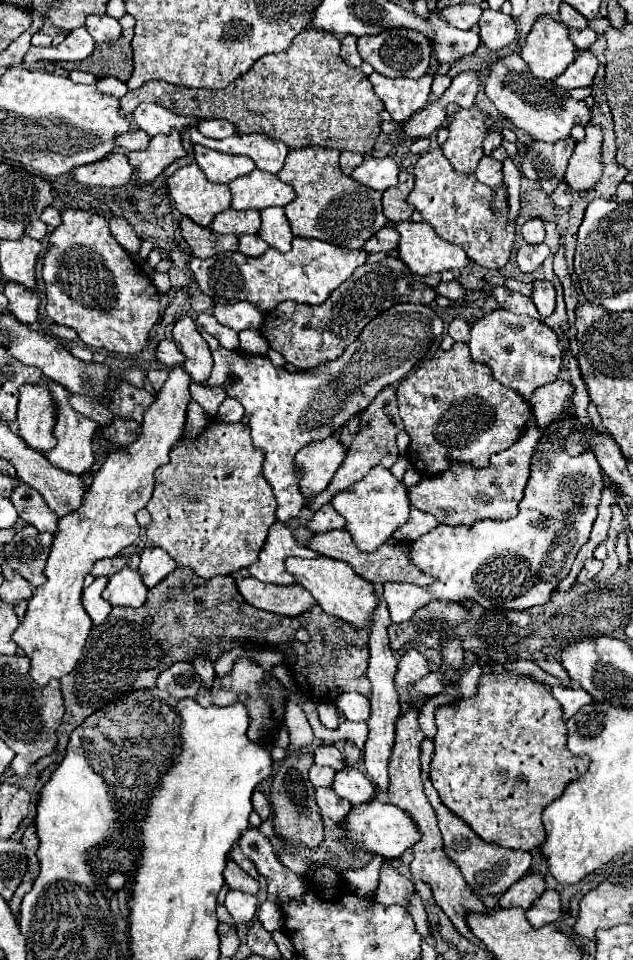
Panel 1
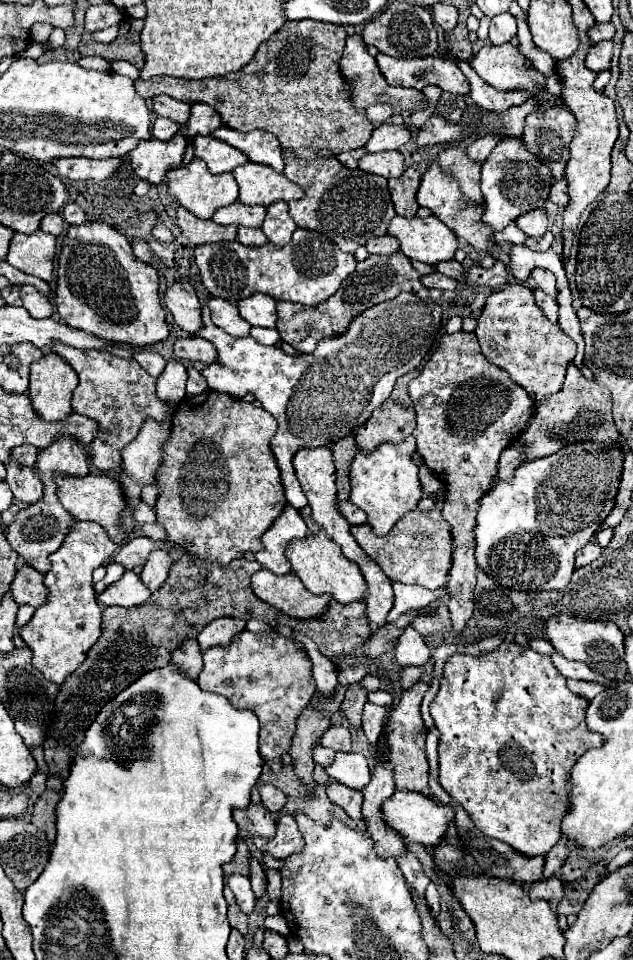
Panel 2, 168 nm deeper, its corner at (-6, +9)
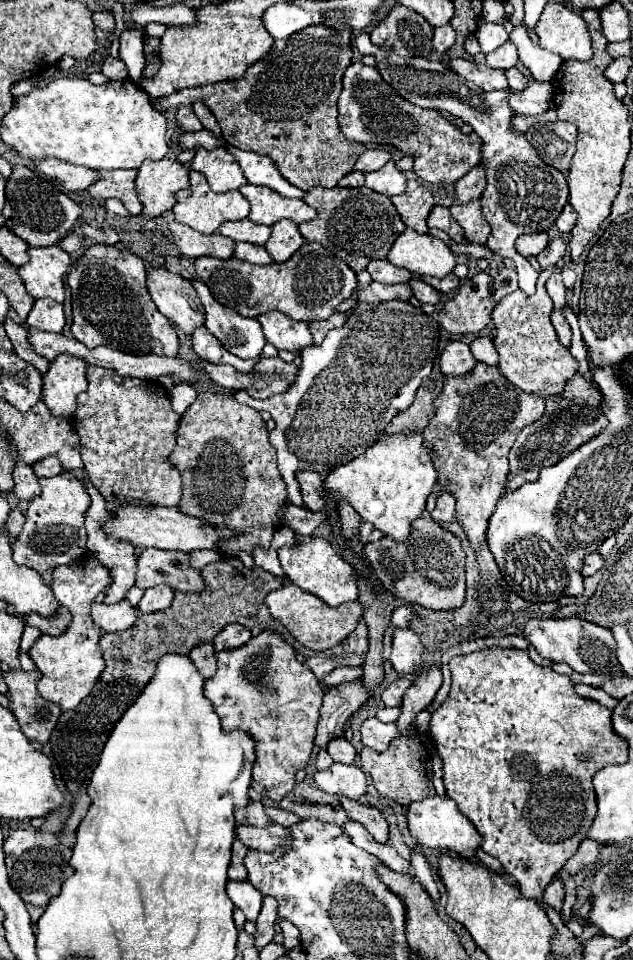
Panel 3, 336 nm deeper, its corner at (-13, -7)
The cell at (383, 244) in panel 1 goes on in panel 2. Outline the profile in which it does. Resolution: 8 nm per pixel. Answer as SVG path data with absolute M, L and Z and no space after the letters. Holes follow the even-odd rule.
M390 234L374 236L372 240L366 242L366 248L370 254L394 254L398 250L398 240L396 236L390 236Z

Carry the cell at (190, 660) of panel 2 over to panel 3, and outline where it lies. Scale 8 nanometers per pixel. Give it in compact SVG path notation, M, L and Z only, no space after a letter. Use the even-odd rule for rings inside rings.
M207 642L207 644L197 644L197 646L191 650L189 656L191 656L193 664L199 668L199 672L201 672L203 678L209 680L209 678L215 674L215 670L217 670L217 666L215 666L215 648L213 648L211 642Z

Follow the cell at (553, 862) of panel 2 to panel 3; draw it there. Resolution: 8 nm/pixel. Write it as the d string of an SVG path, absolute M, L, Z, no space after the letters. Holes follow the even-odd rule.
M585 840L579 846L579 850L573 854L573 858L563 866L563 870L567 874L577 874L581 868L585 868L585 866L589 866L589 864L595 862L599 850L601 850L601 844L597 840Z

